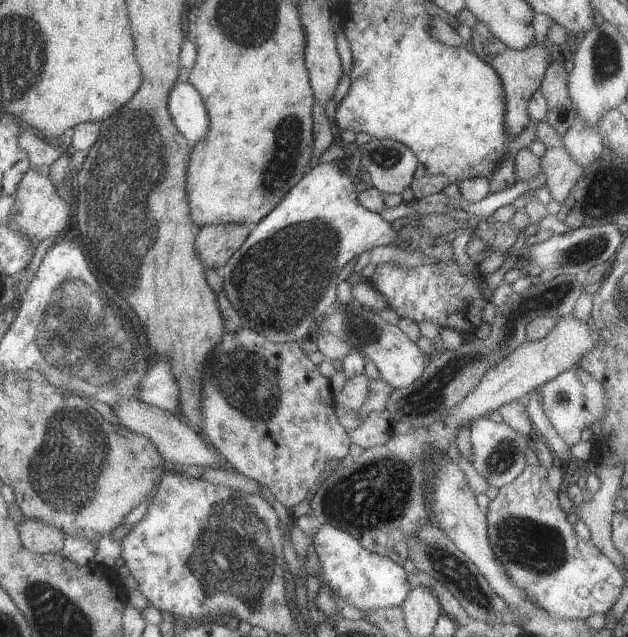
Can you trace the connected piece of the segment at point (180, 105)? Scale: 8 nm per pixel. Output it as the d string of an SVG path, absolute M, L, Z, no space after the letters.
M178 81L169 99L170 113L177 129L194 146L211 131L211 117L201 93L189 81Z

